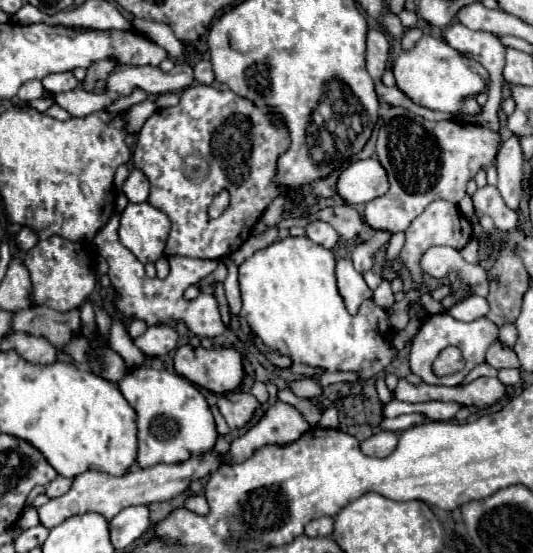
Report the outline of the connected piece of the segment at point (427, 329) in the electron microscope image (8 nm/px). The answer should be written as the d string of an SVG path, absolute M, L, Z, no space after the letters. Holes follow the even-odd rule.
M447 312L443 314L431 314L423 326L419 328L417 336L411 340L411 356L409 356L409 362L411 362L411 372L421 376L421 380L425 384L441 384L441 386L457 386L461 384L461 380L469 374L471 368L479 366L485 362L485 352L487 348L497 342L497 334L499 334L499 328L489 320L489 318L477 318L473 322L461 322L461 320L455 320L451 318ZM447 346L457 346L465 358L465 368L457 374L451 374L451 376L435 376L433 370L431 370L431 364L433 360L439 356L439 352Z

